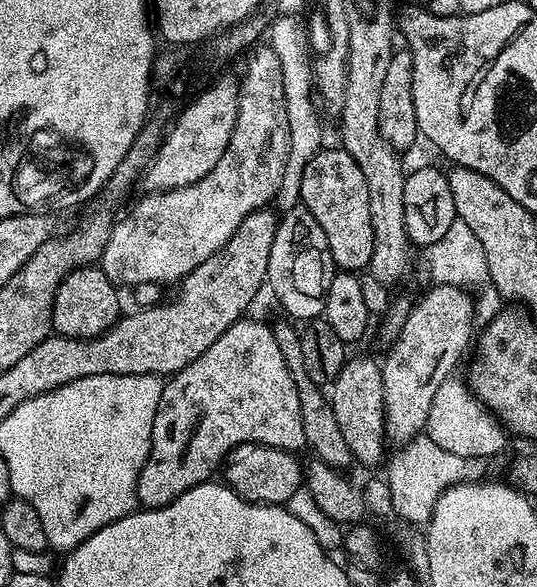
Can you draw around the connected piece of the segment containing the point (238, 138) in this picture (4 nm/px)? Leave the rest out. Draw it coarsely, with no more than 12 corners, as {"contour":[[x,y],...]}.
{"contour":[[278,53],[247,56],[206,177],[113,222],[113,283],[175,284],[275,200],[290,157]]}

